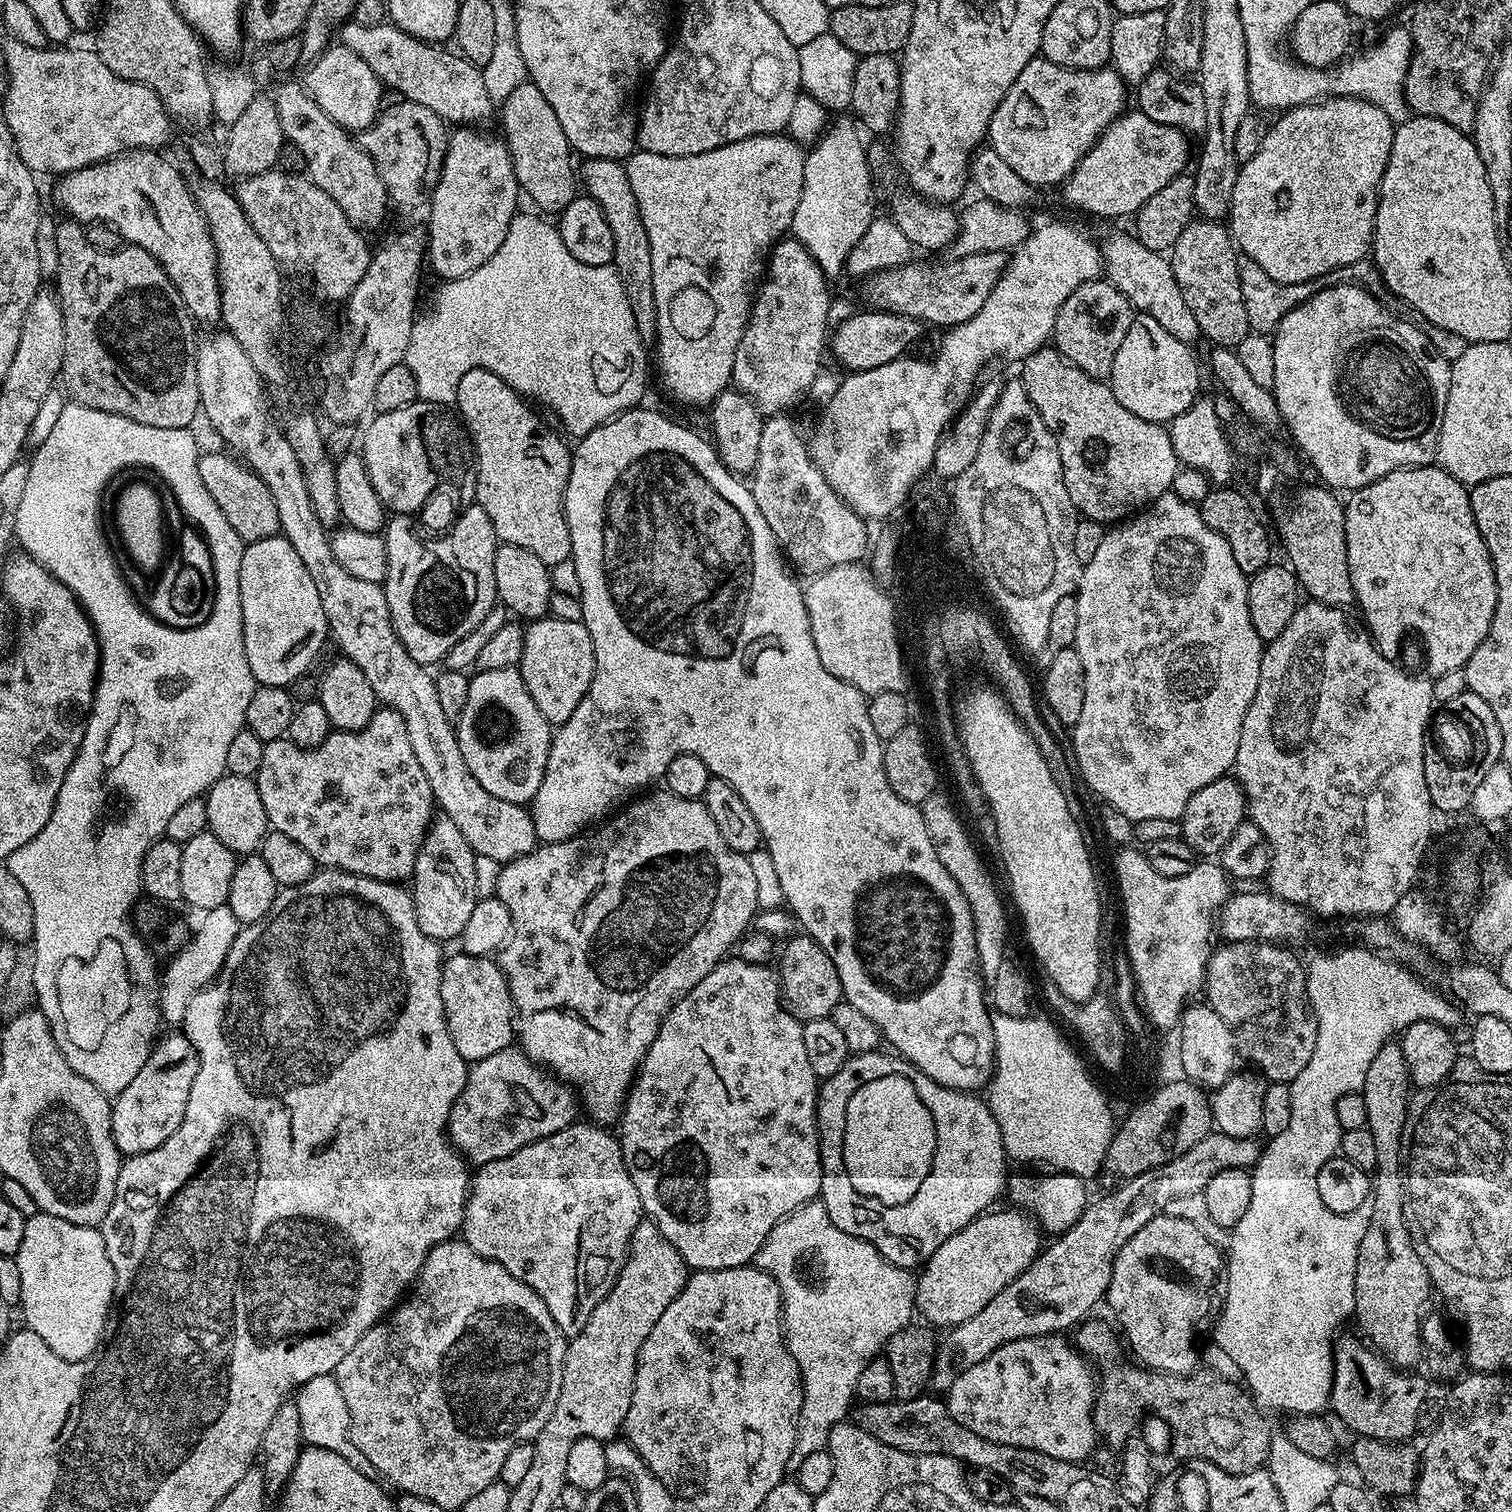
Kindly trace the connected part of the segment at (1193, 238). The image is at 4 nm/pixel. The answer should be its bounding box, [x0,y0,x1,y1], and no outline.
[1170,219,1250,349]

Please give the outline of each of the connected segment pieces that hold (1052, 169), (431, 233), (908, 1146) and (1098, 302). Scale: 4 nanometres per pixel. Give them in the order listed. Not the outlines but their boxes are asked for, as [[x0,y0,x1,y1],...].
[[987,58,1125,185],[426,126,521,281],[838,1054,934,1202],[1052,278,1134,381]]

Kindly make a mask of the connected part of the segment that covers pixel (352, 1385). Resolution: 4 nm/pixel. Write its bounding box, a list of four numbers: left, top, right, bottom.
[334,1238,566,1510]

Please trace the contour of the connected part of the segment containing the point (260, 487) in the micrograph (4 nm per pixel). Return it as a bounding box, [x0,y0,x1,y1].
[198,451,280,542]

